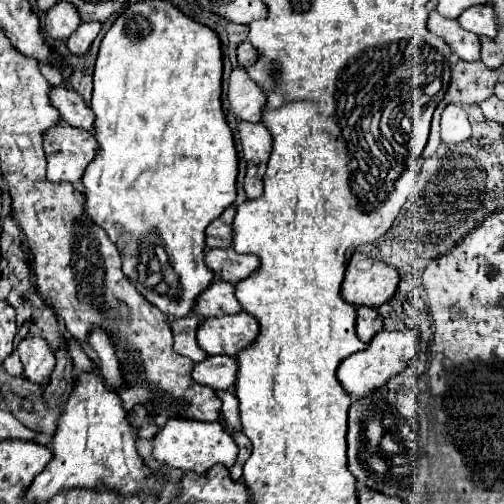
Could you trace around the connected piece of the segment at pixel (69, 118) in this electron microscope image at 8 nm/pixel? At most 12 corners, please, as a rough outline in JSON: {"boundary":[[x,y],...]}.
{"boundary":[[66,86],[50,102],[70,126],[94,128],[94,112]]}

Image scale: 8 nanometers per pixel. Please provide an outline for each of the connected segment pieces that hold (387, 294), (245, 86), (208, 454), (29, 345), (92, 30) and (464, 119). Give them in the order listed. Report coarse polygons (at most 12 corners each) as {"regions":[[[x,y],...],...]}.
{"regions":[[[382,260],[346,268],[342,298],[378,308],[398,288],[398,270]],[[246,68],[230,74],[230,110],[240,120],[262,120],[266,94]],[[170,418],[152,456],[202,476],[232,468],[234,438],[218,422]],[[44,338],[18,344],[24,376],[46,384],[54,370],[54,350]],[[82,22],[68,38],[70,52],[84,56],[100,22]],[[462,106],[442,112],[442,140],[456,144],[470,138]]]}

